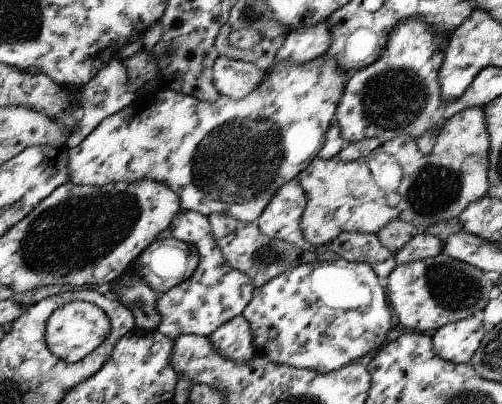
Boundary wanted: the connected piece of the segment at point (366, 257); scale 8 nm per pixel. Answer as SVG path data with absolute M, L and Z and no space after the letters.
M343 232L338 239L331 244L325 244L323 248L333 254L336 252L341 259L372 265L382 281L386 280L397 266L394 253L381 244L376 234Z

